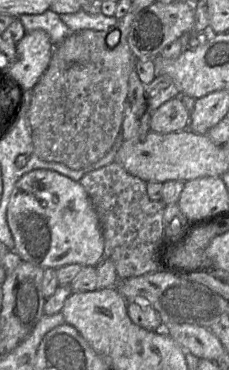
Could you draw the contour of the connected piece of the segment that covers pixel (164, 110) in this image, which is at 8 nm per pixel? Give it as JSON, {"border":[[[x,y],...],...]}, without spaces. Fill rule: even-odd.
{"border":[[[175,97],[162,104],[152,113],[150,130],[167,134],[186,130],[189,127],[191,114],[180,97]]]}

